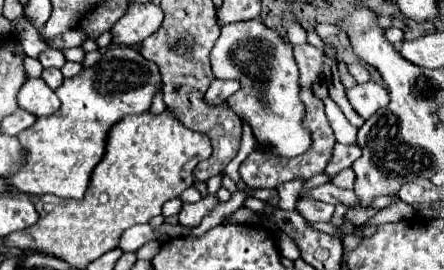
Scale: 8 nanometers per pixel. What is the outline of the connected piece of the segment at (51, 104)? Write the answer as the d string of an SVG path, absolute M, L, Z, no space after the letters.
M30 78L22 84L18 92L18 106L40 118L58 112L60 100L54 94L54 90L50 90L48 84L44 84L44 80Z

